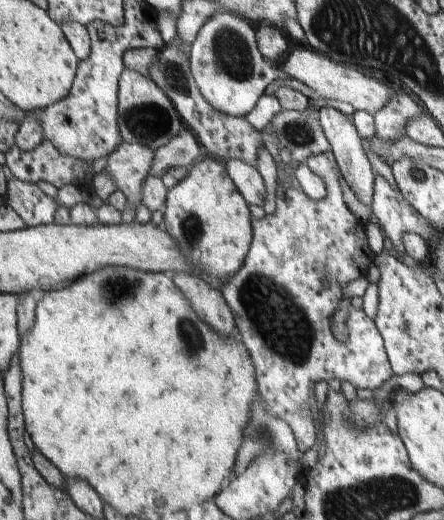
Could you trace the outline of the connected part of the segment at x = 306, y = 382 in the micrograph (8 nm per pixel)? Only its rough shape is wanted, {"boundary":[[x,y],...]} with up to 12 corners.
{"boundary":[[331,152],[277,162],[277,211],[254,219],[220,284],[270,414],[316,442],[312,386],[374,390],[383,337],[349,308],[366,234]]}

